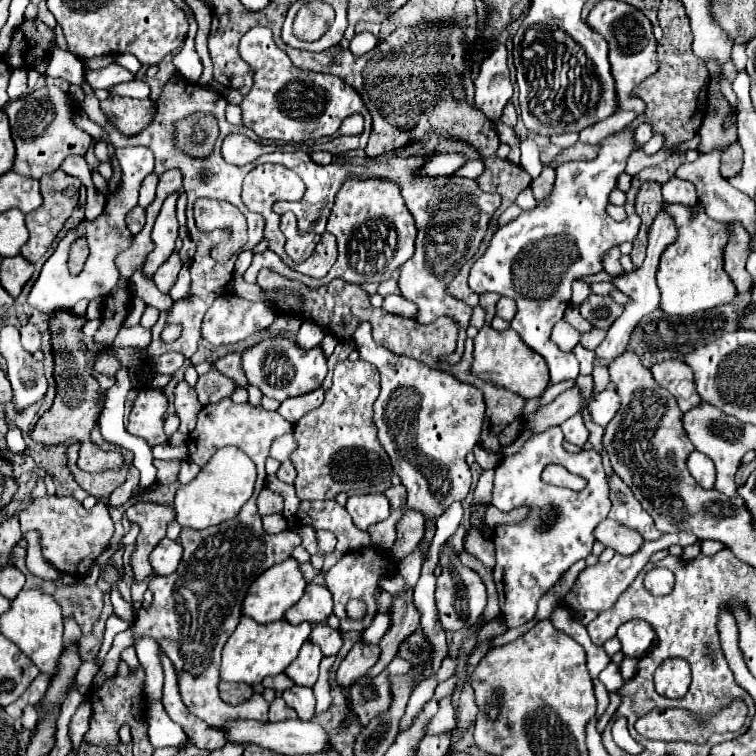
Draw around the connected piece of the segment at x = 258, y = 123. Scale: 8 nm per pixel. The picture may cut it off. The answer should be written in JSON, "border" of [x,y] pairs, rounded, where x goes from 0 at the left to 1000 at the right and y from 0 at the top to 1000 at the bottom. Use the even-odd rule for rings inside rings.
{"border":[[[332,37],[316,58],[319,77],[337,93],[335,114],[329,124],[316,138],[321,167],[332,169],[343,183],[372,185],[372,188],[403,188],[414,185],[406,175],[409,161],[419,164],[419,183],[440,180],[451,161],[464,151],[478,151],[483,156],[483,172],[475,180],[475,196],[483,196],[491,175],[491,151],[480,140],[478,127],[456,111],[451,103],[425,95],[406,95],[388,87],[382,74],[366,63],[356,37]],[[472,135],[472,138],[470,138]]]}

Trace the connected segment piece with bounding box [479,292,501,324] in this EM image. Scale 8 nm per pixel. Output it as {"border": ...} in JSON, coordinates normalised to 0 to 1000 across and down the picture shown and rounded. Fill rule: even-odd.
{"border":[[[642,386],[642,389],[636,389],[636,407],[644,413],[644,429],[647,429],[647,423],[652,423],[652,418],[655,418],[655,402],[660,399],[660,394],[663,392],[657,392],[657,389],[647,389],[647,386]]]}

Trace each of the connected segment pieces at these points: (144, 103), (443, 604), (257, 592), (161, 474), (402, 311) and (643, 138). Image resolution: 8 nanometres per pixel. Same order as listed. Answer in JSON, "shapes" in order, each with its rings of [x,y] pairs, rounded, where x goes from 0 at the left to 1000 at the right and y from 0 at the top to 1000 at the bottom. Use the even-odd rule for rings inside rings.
{"shapes":[[[[147,127],[134,135],[134,146],[152,161],[152,167],[163,177],[176,180],[200,164],[205,151],[205,138],[200,132]]],[[[589,717],[583,722],[581,746],[586,751],[583,762],[578,765],[578,780],[575,780],[575,799],[578,799],[581,825],[583,825],[583,831],[589,836],[604,836],[610,831],[620,831],[623,825],[628,825],[636,817],[639,804],[644,799],[642,772],[636,770],[636,765],[634,765],[634,759],[628,754],[610,746],[607,733],[597,722],[597,717]]],[[[382,738],[377,741],[374,746],[366,746],[356,754],[351,754],[329,778],[327,778],[327,788],[321,794],[321,802],[319,802],[319,810],[321,815],[329,815],[335,817],[337,823],[343,825],[356,825],[356,823],[364,823],[364,820],[372,820],[374,812],[398,794],[401,788],[401,780],[403,780],[406,770],[401,765],[401,759],[396,757],[396,746]]],[[[202,608],[202,616],[208,619],[208,640],[234,638],[239,611],[234,611],[234,608]]],[[[517,389],[507,397],[507,407],[512,413],[528,415],[528,418],[538,418],[538,421],[549,421],[552,415],[552,405],[546,405],[544,399],[538,399],[530,389]]],[[[848,164],[840,172],[840,187],[843,197],[847,197],[864,181],[864,173],[860,164]]]]}

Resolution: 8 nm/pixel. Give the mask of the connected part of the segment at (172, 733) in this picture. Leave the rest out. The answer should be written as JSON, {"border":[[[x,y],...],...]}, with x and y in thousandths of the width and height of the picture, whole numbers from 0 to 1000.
{"border":[[[213,926],[197,929],[194,955],[197,955],[197,979],[205,989],[237,987],[237,981],[247,979],[242,963],[237,963],[237,958],[231,958],[221,947]]]}

